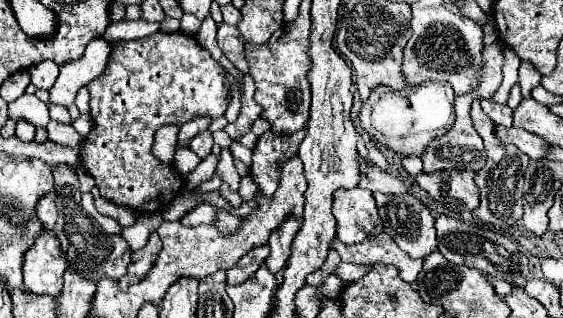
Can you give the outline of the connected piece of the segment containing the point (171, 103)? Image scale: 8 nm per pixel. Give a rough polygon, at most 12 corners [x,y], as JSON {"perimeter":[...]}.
{"perimeter":[[185,32],[117,40],[87,84],[81,164],[163,212],[183,188],[155,130],[223,116],[227,70]]}

